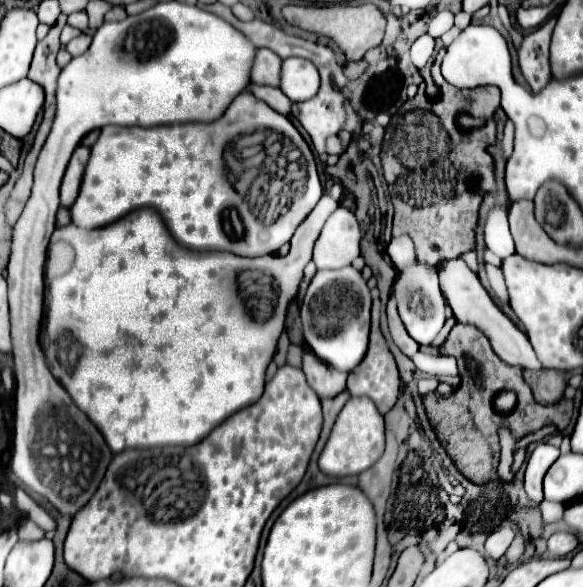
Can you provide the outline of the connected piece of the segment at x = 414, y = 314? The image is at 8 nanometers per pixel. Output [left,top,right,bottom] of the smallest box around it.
[392,259,446,345]

